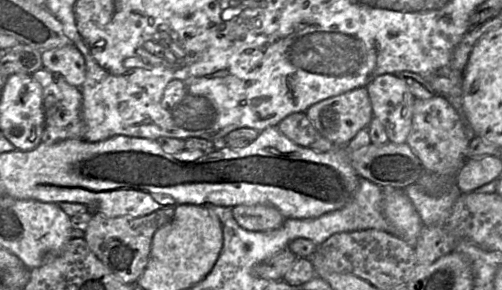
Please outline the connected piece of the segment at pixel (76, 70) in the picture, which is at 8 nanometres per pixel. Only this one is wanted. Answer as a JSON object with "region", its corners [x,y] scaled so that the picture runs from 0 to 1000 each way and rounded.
{"region":[[[147,152],[88,176],[84,234],[124,262],[135,290],[157,307],[169,279],[169,203]]]}

